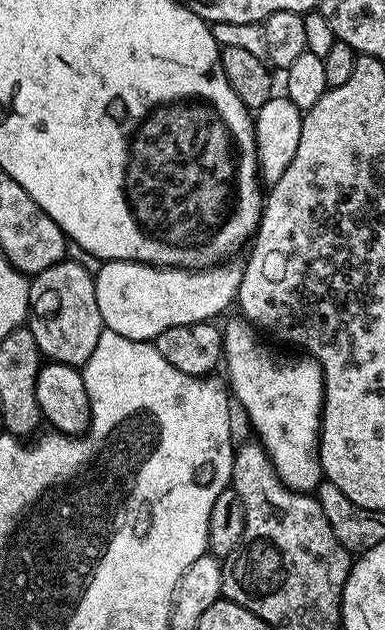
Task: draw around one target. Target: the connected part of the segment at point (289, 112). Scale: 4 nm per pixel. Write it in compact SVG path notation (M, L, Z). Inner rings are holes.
M307 50L292 62L290 68L285 69L286 96L271 95L264 106L256 110L254 116L254 141L258 147L258 171L261 179L267 185L275 184L288 170L288 162L296 154L296 146L300 146L300 126L302 125L303 110L316 106L320 98L328 91L324 78L324 62L322 57L312 54Z

